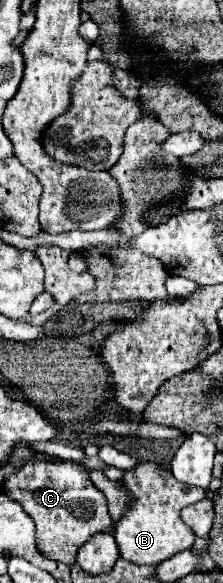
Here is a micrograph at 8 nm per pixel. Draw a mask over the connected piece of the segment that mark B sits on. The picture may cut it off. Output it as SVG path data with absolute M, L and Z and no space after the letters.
M141 461L133 469L125 471L119 479L123 489L131 495L133 503L113 525L113 537L119 545L119 555L131 563L161 563L185 547L193 547L195 533L181 521L181 509L205 499L207 491L201 487L185 485L177 481L171 471L153 461Z

